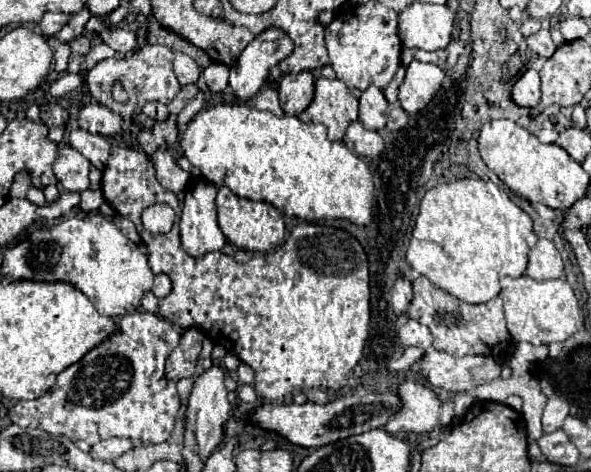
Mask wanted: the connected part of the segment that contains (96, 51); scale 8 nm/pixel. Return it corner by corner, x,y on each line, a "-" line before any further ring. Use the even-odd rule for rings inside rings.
96,44
96,46
92,46
90,52
86,54
86,58
84,58
82,66
80,66
80,72
86,74
86,72
92,70
98,62
102,62
102,60
106,60
106,58
112,58
112,56
114,56
114,50
112,50
112,48
108,48
106,44

